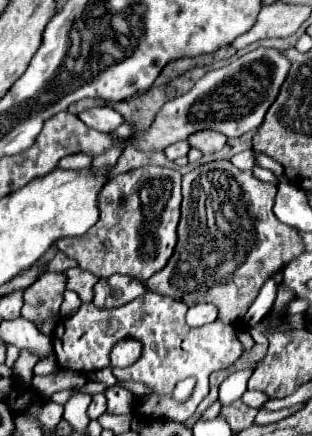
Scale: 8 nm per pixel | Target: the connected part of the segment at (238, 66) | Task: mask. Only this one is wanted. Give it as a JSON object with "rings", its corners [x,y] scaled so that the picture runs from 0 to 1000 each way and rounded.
{"rings":[[[827,108],[712,158],[660,167],[622,200],[583,222],[538,232],[500,264],[481,300],[436,314],[436,333],[462,346],[513,346],[538,333],[603,319],[628,300],[686,296],[731,319],[776,314],[782,305],[827,296],[872,232],[885,227],[897,195],[929,158],[929,140],[891,112]]]}

